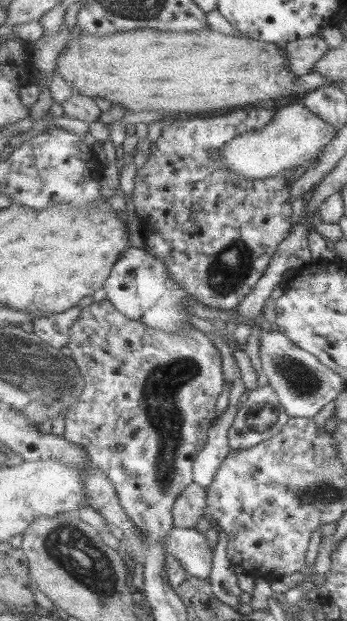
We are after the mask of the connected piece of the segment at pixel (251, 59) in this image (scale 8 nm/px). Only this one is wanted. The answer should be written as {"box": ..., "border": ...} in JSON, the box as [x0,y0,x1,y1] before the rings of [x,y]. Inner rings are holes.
{"box":[57,29,299,113],"border":[[[134,29],[132,31],[119,31],[112,35],[90,35],[89,33],[79,32],[79,37],[72,39],[66,50],[60,54],[58,58],[57,72],[69,84],[72,84],[72,94],[82,94],[88,97],[105,97],[114,104],[125,105],[130,111],[163,111],[163,112],[187,112],[189,113],[205,113],[214,109],[227,109],[229,107],[238,107],[238,105],[250,105],[264,101],[264,99],[280,99],[280,97],[290,97],[299,92],[297,86],[298,74],[293,72],[289,59],[284,53],[284,45],[272,42],[257,40],[250,38],[248,35],[234,36],[232,34],[225,35],[218,31],[198,30],[197,32],[164,32],[158,29]]]}

